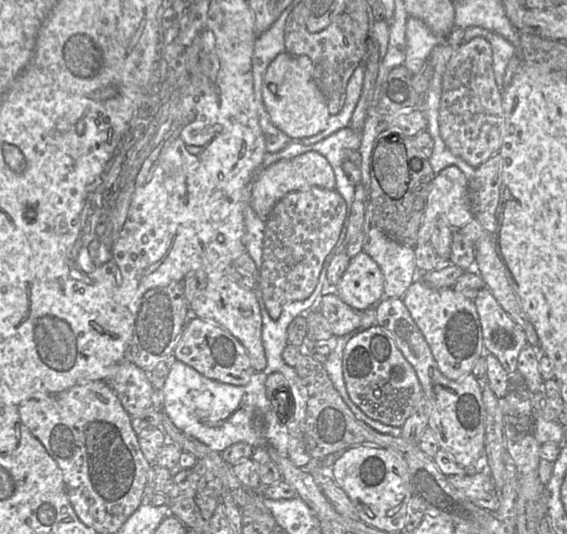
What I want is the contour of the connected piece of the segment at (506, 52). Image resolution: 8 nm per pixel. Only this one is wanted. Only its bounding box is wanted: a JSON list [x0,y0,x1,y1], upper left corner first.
[463,27,518,90]

